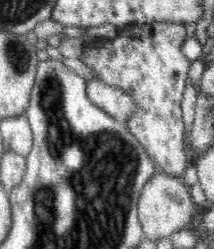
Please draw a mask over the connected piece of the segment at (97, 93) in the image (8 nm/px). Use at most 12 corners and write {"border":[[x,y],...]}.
{"border":[[87,80],[89,100],[115,120],[136,113],[134,100],[119,87]]}

